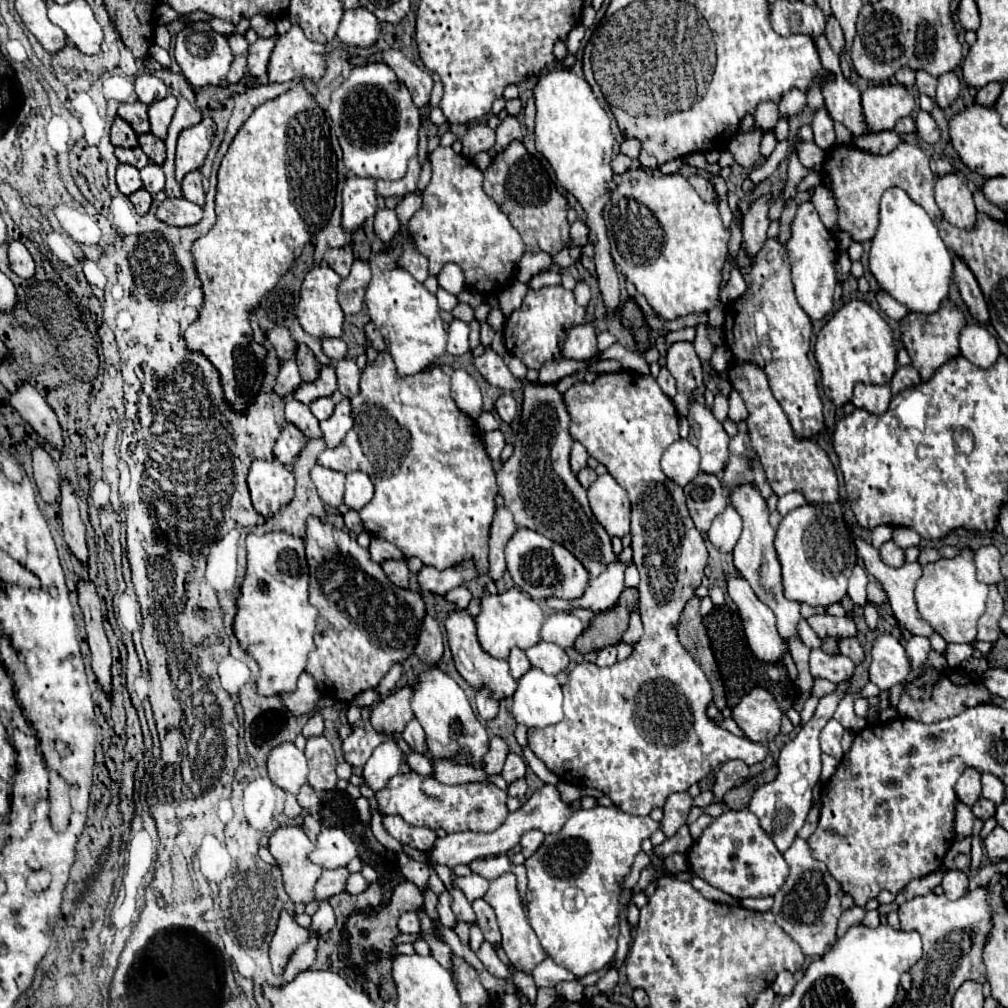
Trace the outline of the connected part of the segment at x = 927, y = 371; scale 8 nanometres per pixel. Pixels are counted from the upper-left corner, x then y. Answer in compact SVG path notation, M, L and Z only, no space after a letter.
M944 300L940 304L940 310L932 312L932 314L908 312L906 318L900 320L900 342L908 350L912 366L920 372L924 382L928 378L932 378L934 372L942 364L946 364L948 360L952 360L952 358L956 358L960 354L958 336L960 336L960 330L964 326L966 326L966 316L964 316L964 312L952 300Z

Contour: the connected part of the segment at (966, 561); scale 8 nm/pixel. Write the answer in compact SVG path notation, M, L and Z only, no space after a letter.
M960 548L954 558L940 558L922 568L920 582L916 584L916 604L920 616L950 644L950 642L976 642L976 624L986 610L988 586L976 580L974 550Z

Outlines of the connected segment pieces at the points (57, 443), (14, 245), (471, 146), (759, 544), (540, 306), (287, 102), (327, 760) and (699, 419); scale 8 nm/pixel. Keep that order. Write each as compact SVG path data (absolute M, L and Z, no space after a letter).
M30 384L20 386L12 394L10 404L42 438L46 438L48 444L52 444L54 448L62 452L64 438L62 438L62 428L58 424L58 418L54 410L48 406L48 402L44 400L44 396L34 386Z
M18 240L10 242L8 248L8 258L10 258L10 268L20 276L20 278L34 278L34 258L26 250L26 246Z
M474 124L460 138L462 154L466 158L474 158L478 152L490 152L496 144L496 132L486 124Z
M740 484L730 492L730 506L742 516L742 536L734 548L734 566L740 572L740 576L744 580L748 580L748 584L752 586L754 594L760 598L760 602L764 602L774 614L776 614L776 626L782 638L790 638L796 636L796 624L802 618L800 616L800 604L798 602L790 602L784 596L784 588L780 582L780 562L776 558L776 550L774 550L774 528L768 522L768 504L762 498L760 490L752 484Z
M544 286L540 290L528 290L524 296L524 302L518 310L510 314L510 318L504 324L504 344L506 350L514 356L518 356L528 368L540 370L544 362L552 360L558 352L558 340L560 334L568 332L574 326L586 324L588 310L580 304L576 304L574 292L566 290L564 286Z
M298 82L298 86L258 106L232 140L218 170L218 220L210 232L200 236L192 246L196 272L202 282L204 306L198 320L184 334L186 348L204 354L216 366L220 384L224 386L224 400L228 406L232 406L232 410L236 410L236 414L244 414L244 410L248 410L256 394L260 394L264 380L266 348L258 342L252 342L250 314L260 304L260 298L276 286L292 262L302 254L302 248L306 242L310 242L312 234L326 226L334 210L334 196L336 154L330 144L330 128L326 124L324 110L312 100L304 84Z
M324 736L308 738L306 746L306 758L310 766L308 782L314 790L332 790L338 782L336 776L336 756L332 750L332 744Z
M692 402L690 414L690 436L688 440L700 450L702 462L700 468L708 474L718 474L724 470L728 462L728 440L730 436L722 428L722 424L712 416L706 406Z

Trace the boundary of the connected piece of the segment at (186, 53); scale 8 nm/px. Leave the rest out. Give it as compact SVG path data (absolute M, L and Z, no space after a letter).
M188 22L176 38L176 48L174 48L174 56L178 66L182 68L182 74L186 76L186 80L194 86L194 88L202 88L202 86L220 86L226 80L226 74L230 70L232 64L232 50L226 42L226 38L218 32L214 32L206 22Z

